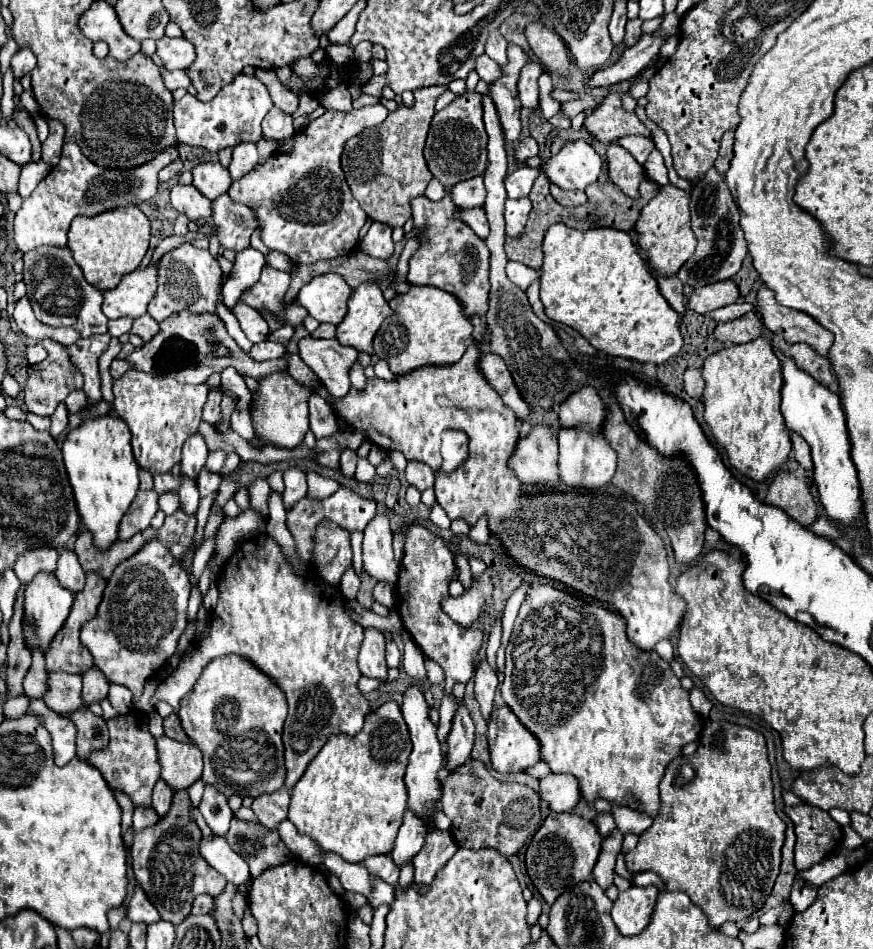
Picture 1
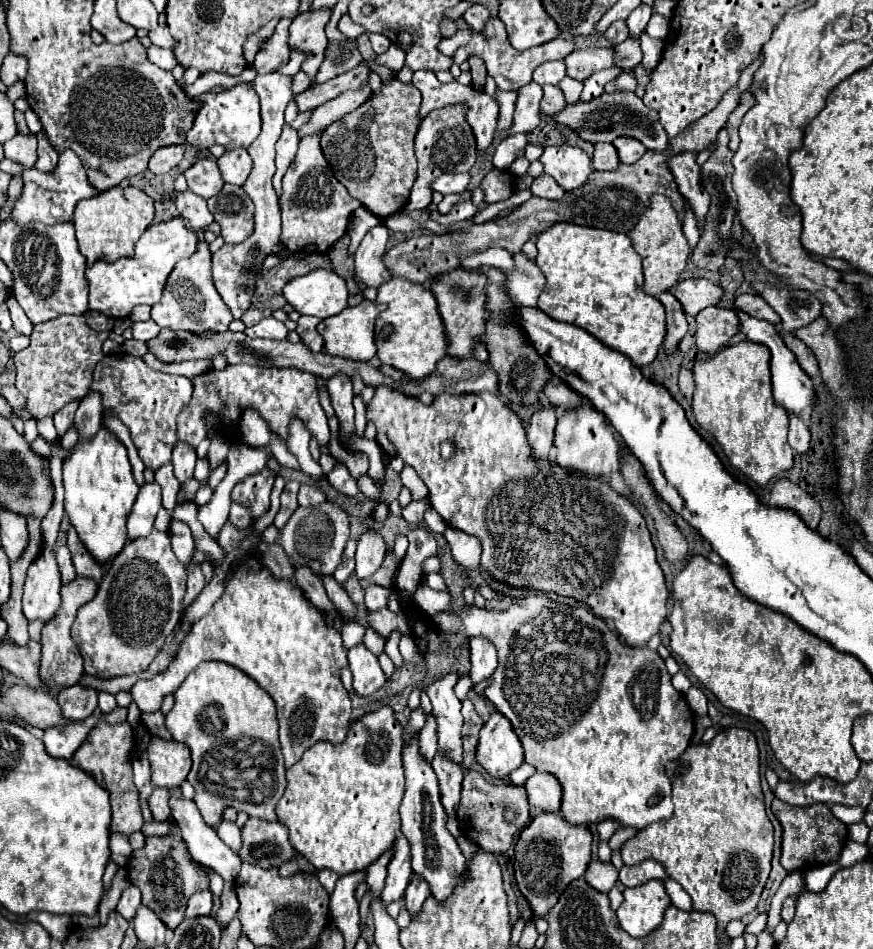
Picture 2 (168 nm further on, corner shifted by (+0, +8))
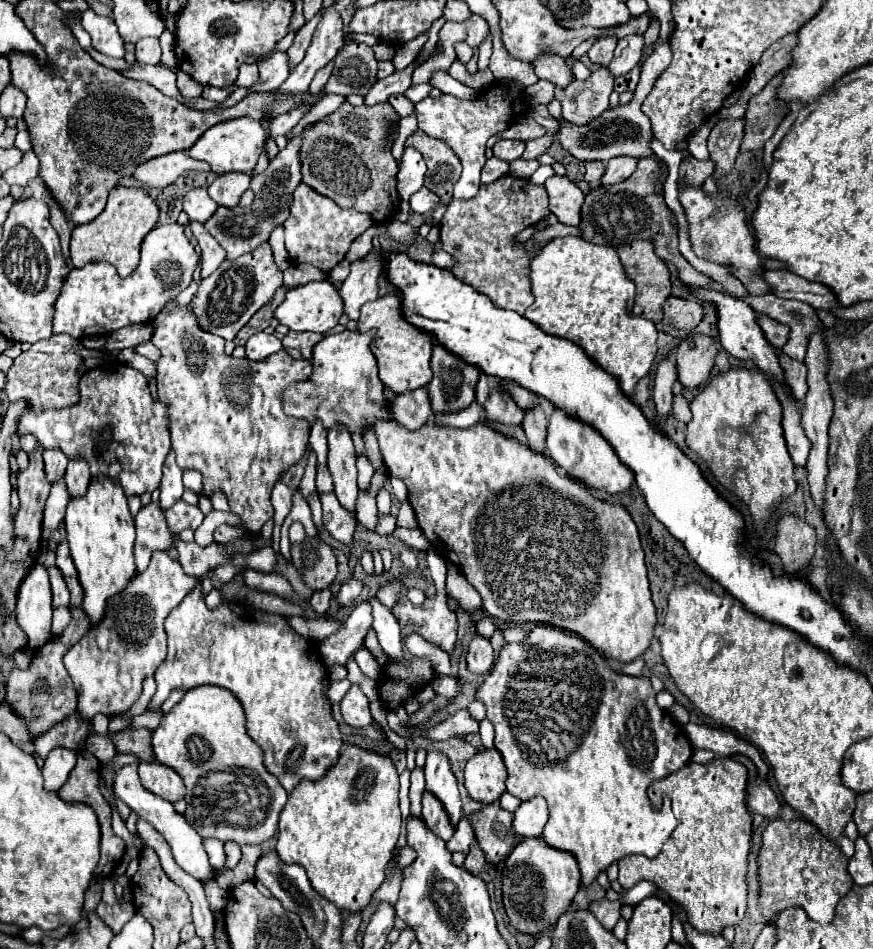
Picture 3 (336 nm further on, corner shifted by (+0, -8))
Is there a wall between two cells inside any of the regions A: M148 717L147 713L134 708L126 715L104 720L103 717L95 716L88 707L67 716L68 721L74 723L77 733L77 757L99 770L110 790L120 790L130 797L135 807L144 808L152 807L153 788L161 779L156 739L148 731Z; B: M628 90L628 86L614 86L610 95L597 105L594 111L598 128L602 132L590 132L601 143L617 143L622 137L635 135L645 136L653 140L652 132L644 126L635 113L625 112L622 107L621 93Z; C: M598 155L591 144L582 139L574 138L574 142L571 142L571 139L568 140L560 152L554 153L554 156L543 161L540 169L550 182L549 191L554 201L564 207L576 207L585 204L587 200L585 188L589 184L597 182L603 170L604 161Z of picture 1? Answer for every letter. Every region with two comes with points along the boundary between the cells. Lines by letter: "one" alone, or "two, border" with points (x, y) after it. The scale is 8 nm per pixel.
A: two, border (105, 720), (108, 735), (106, 745), (92, 751), (85, 759)
B: one
C: two, border (550, 183), (562, 189), (582, 189), (584, 191)

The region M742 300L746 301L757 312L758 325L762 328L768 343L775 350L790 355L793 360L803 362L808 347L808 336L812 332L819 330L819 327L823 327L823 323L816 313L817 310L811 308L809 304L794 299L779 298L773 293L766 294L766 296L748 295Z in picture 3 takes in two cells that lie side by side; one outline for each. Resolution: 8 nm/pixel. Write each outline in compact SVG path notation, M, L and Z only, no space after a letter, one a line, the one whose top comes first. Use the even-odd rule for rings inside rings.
M773 293L766 296L752 296L742 299L753 308L757 315L765 314L791 328L789 341L780 351L793 360L803 362L808 347L808 336L823 327L816 309L794 299L783 299Z
M765 314L757 315L757 321L760 328L762 328L762 332L764 332L766 340L775 350L780 350L788 343L791 334L790 326L780 323Z

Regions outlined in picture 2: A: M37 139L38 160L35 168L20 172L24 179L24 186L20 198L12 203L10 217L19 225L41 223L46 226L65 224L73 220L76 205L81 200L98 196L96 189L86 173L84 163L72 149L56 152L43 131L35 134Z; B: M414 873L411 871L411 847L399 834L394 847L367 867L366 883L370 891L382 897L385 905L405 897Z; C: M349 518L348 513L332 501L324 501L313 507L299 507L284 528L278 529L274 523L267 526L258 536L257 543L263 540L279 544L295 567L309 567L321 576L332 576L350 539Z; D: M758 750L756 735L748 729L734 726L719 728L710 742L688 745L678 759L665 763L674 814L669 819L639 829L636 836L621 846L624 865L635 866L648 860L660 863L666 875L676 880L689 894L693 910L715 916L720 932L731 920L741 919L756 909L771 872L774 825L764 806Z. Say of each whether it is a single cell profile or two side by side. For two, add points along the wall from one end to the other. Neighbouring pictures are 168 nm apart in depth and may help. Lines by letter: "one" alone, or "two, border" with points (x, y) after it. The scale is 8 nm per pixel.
A: two, border (59, 153), (57, 162), (52, 169), (43, 171), (35, 168)
B: two, border (391, 850), (389, 862), (386, 866), (385, 880), (379, 895)
C: one
D: one

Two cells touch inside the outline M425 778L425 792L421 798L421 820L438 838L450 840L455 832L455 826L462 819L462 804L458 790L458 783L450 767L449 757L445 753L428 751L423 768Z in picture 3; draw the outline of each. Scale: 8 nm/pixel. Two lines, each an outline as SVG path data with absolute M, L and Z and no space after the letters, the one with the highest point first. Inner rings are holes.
M428 751L423 772L425 791L441 801L446 815L455 827L463 817L463 810L458 783L450 767L449 757L446 757L445 753Z
M426 791L421 798L421 820L440 839L448 841L454 835L455 827L446 815L441 801Z

